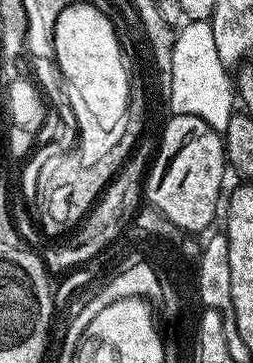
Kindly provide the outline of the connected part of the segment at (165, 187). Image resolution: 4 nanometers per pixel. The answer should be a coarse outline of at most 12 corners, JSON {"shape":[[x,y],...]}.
{"shape":[[173,114],[144,197],[208,231],[225,182],[222,135]]}

